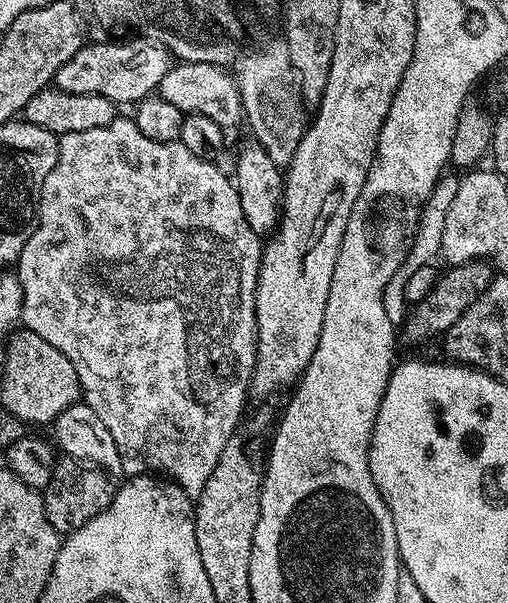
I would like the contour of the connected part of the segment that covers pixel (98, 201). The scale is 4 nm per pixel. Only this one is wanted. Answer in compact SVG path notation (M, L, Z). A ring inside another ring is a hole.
M117 117L101 129L85 129L85 133L65 133L59 136L59 160L57 165L53 165L53 169L49 169L49 177L45 177L45 185L41 185L39 222L35 225L33 237L29 237L29 241L25 241L25 249L21 249L19 254L17 274L23 290L23 318L21 323L26 330L37 333L37 337L45 337L45 341L49 341L49 345L61 349L61 353L65 353L65 357L69 357L69 361L73 361L73 369L77 369L77 377L79 378L82 402L88 403L93 409L93 413L97 413L97 417L101 417L102 423L109 429L113 441L117 444L117 453L123 462L122 474L124 476L134 477L136 475L158 473L160 476L178 483L179 488L192 497L197 497L201 493L201 489L205 489L205 481L209 481L209 473L213 473L213 468L217 466L217 461L221 457L221 449L225 449L229 437L241 426L239 418L243 415L243 406L246 405L247 399L249 400L251 378L255 372L255 358L257 357L255 290L257 289L257 277L259 276L259 262L263 260L263 248L264 244L261 242L261 237L253 233L253 229L249 229L249 221L245 221L245 213L241 213L241 197L237 197L237 189L232 176L228 172L226 175L210 158L202 159L197 157L197 153L193 153L184 143L178 141L174 143L149 141L149 137L145 137L145 133L141 133L141 129L137 129L135 120L131 117L127 117L127 119Z

